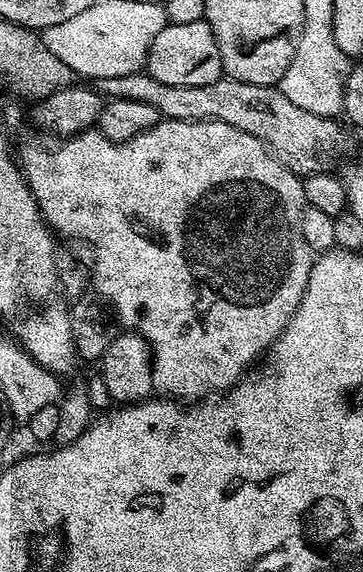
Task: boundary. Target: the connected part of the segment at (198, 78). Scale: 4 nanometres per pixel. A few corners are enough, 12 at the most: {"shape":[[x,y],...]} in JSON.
{"shape":[[205,21],[168,23],[145,71],[161,85],[224,78]]}

